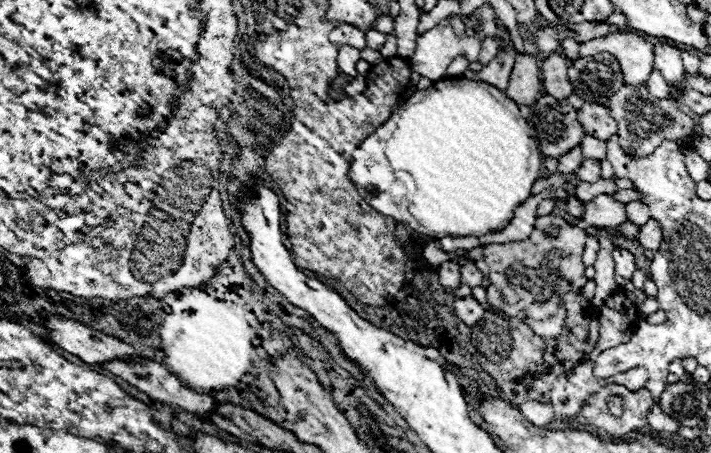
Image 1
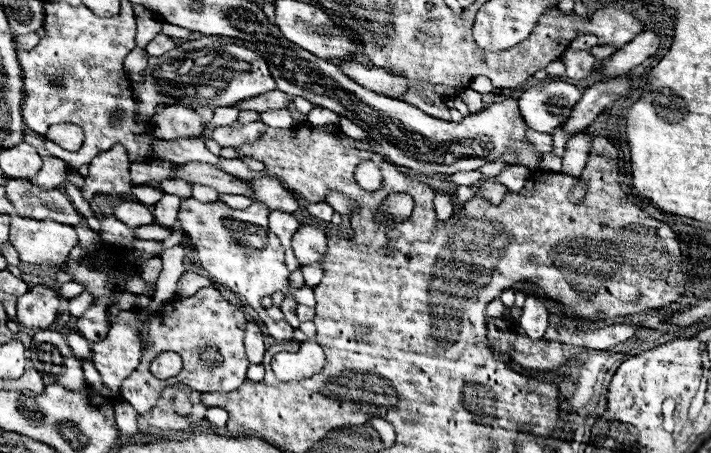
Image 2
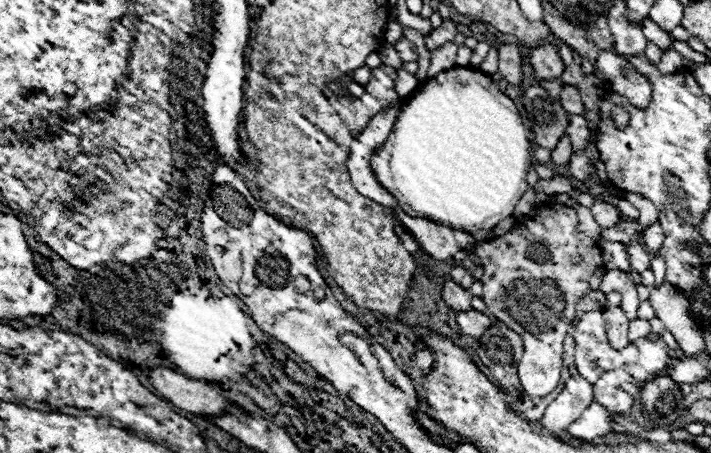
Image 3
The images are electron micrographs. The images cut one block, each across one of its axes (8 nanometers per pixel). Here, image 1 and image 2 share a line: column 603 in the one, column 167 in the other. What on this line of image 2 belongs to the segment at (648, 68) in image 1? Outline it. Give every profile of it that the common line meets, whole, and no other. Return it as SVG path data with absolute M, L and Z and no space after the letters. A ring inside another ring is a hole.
M158 34L158 36L146 46L146 52L148 52L150 56L160 56L160 54L166 54L166 52L170 52L170 50L174 50L174 48L176 48L176 44L174 44L172 38L168 38L168 36L164 36L164 34Z

